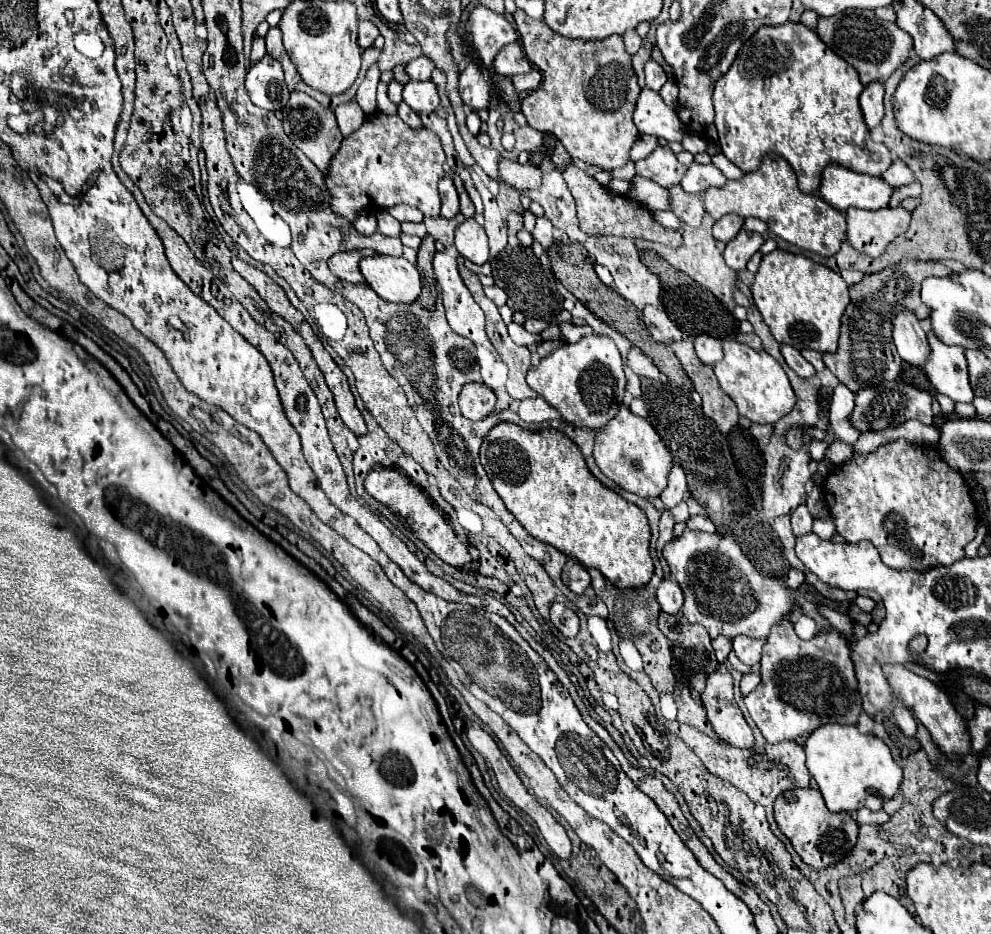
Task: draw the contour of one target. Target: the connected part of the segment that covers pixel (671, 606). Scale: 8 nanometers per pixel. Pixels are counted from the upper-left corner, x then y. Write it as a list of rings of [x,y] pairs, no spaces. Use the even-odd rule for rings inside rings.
[[[665,578],[657,588],[657,602],[661,604],[661,610],[667,614],[677,614],[683,606],[683,592],[679,584],[671,578]]]

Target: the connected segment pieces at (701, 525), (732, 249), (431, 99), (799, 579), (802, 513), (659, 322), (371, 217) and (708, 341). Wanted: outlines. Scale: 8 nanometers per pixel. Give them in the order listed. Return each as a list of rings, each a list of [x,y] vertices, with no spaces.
[[[691,516],[686,522],[687,528],[692,530],[703,531],[707,533],[715,533],[716,527],[709,518],[703,516]]]
[[[741,230],[733,240],[727,242],[727,248],[723,252],[727,266],[737,272],[745,270],[749,258],[763,246],[763,242],[765,242],[765,238],[759,232]]]
[[[427,80],[427,82],[407,82],[403,88],[403,102],[409,104],[417,114],[425,112],[435,112],[439,106],[439,94],[437,86]]]
[[[791,568],[787,572],[787,576],[785,576],[785,582],[787,582],[789,588],[799,588],[805,582],[805,574],[801,570],[797,570],[797,568]]]
[[[801,504],[801,506],[791,514],[791,526],[793,526],[795,536],[801,536],[801,534],[811,532],[811,524],[813,524],[813,516],[809,514],[807,506]]]
[[[647,306],[643,310],[643,322],[649,328],[651,336],[655,342],[663,342],[663,344],[671,344],[671,342],[679,342],[683,338],[681,330],[669,320],[669,316],[653,306]]]
[[[367,210],[367,214],[363,214],[363,218],[359,218],[359,222],[355,222],[355,230],[359,234],[365,234],[365,236],[371,236],[377,232],[377,220],[375,220],[375,214]]]
[[[705,334],[695,338],[695,352],[697,352],[699,360],[705,364],[715,364],[723,358],[721,340],[713,338],[713,336],[705,336]]]

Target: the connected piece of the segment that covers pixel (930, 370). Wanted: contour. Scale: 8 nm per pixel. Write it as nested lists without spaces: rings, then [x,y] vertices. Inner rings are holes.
[[[927,332],[931,344],[931,358],[927,360],[925,372],[933,384],[933,388],[953,402],[973,402],[975,394],[969,384],[965,350],[961,346],[947,346],[937,340],[931,332]]]

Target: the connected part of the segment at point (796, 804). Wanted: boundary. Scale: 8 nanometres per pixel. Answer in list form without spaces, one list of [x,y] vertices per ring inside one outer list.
[[[795,788],[795,790],[783,792],[775,800],[775,820],[781,832],[795,846],[803,862],[817,870],[823,870],[827,866],[833,866],[835,862],[841,862],[847,854],[851,854],[853,846],[857,844],[859,824],[855,822],[855,818],[849,812],[837,812],[837,814],[829,812],[817,788]]]

